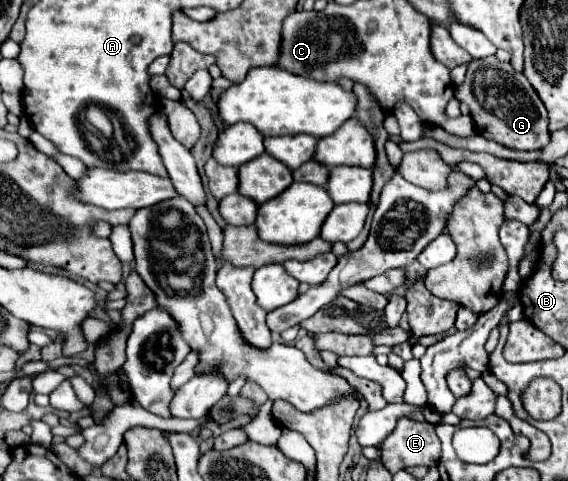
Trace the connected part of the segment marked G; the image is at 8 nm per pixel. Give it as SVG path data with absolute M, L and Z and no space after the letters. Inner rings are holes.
M495 55L469 63L465 81L463 81L463 85L459 85L455 89L455 97L469 105L477 133L483 135L485 139L497 141L497 143L501 143L509 149L515 149L515 151L537 151L537 149L543 149L549 143L547 111L545 111L545 105L541 103L537 91L527 83L523 73L515 73L509 63L499 63Z

